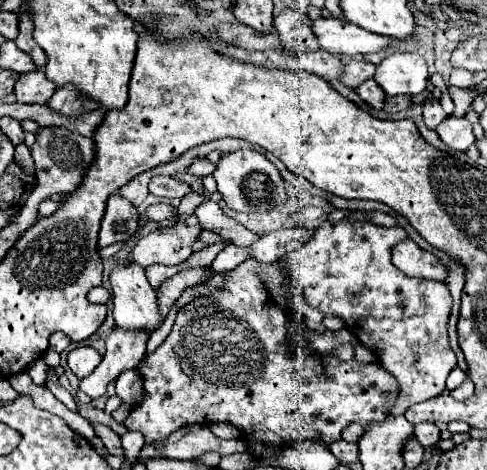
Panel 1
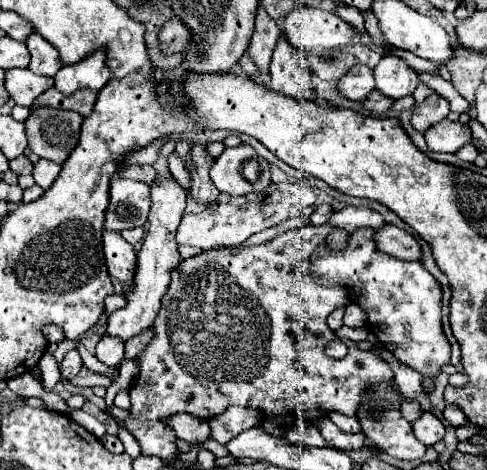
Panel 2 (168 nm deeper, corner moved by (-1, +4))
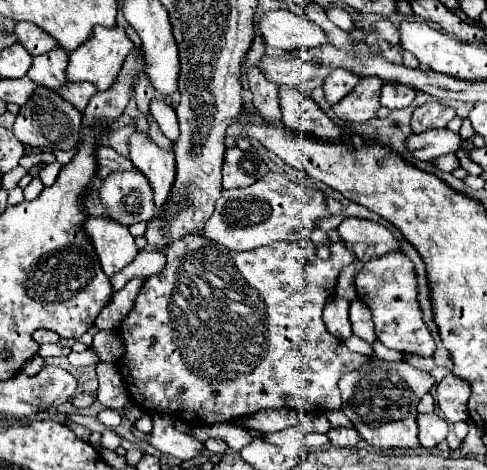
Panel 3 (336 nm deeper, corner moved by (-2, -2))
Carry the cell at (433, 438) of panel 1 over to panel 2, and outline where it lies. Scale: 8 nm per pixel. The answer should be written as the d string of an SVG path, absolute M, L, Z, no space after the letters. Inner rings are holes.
M423 411L421 417L413 423L413 433L415 433L415 437L417 437L423 445L431 447L431 445L435 445L437 441L443 439L443 435L445 435L445 425L443 425L441 419L435 417L433 413Z

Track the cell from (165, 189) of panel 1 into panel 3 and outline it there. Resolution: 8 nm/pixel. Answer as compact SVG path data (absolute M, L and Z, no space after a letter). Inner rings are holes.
M98 145L96 147L96 177L104 179L110 171L122 171L122 169L128 169L134 167L130 163L130 159L122 157L120 153L116 153L112 147L104 147L104 145Z

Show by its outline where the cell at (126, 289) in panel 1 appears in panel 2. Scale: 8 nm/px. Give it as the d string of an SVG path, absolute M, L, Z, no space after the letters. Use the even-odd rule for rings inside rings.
M103 231L103 253L109 269L109 277L115 277L123 285L123 293L131 293L133 277L137 271L137 253L135 249L119 235Z

